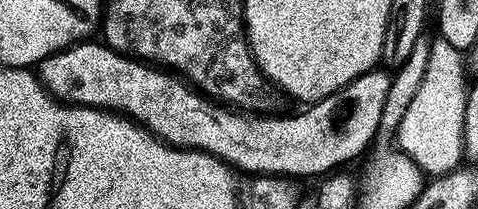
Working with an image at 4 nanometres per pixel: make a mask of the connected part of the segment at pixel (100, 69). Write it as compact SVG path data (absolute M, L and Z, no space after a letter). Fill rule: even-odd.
M98 39L87 40L77 46L76 51L48 55L43 61L38 62L36 76L42 88L55 101L64 105L83 105L86 109L100 109L121 115L133 121L135 125L141 125L159 141L165 141L175 149L197 149L203 153L213 153L219 160L225 161L239 172L243 172L247 166L251 167L251 174L254 175L273 175L277 170L290 170L294 179L310 179L313 170L319 170L323 175L329 174L339 168L337 165L345 157L352 156L354 149L360 153L366 144L370 145L375 140L392 80L391 74L385 68L375 67L350 82L340 93L340 97L346 100L346 118L343 119L342 125L334 125L338 121L337 96L323 97L322 100L313 102L306 107L305 116L298 113L298 119L292 121L265 121L265 118L250 121L241 112L228 107L219 108L222 110L217 113L213 109L215 106L187 82L169 72L159 71L147 62L118 53Z

